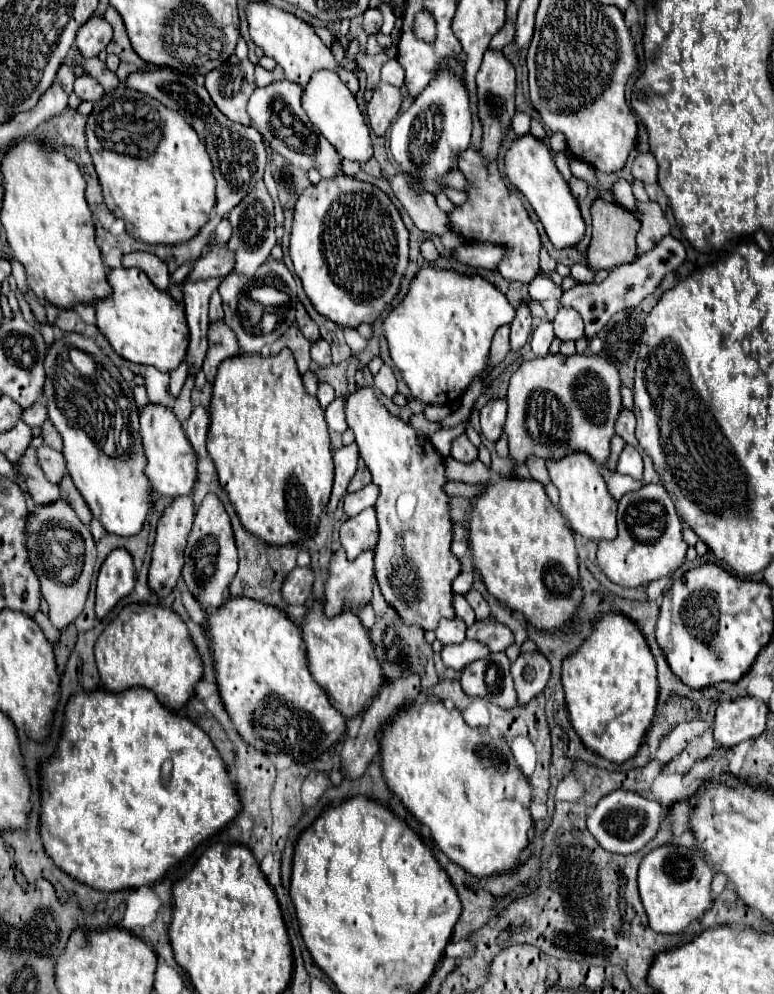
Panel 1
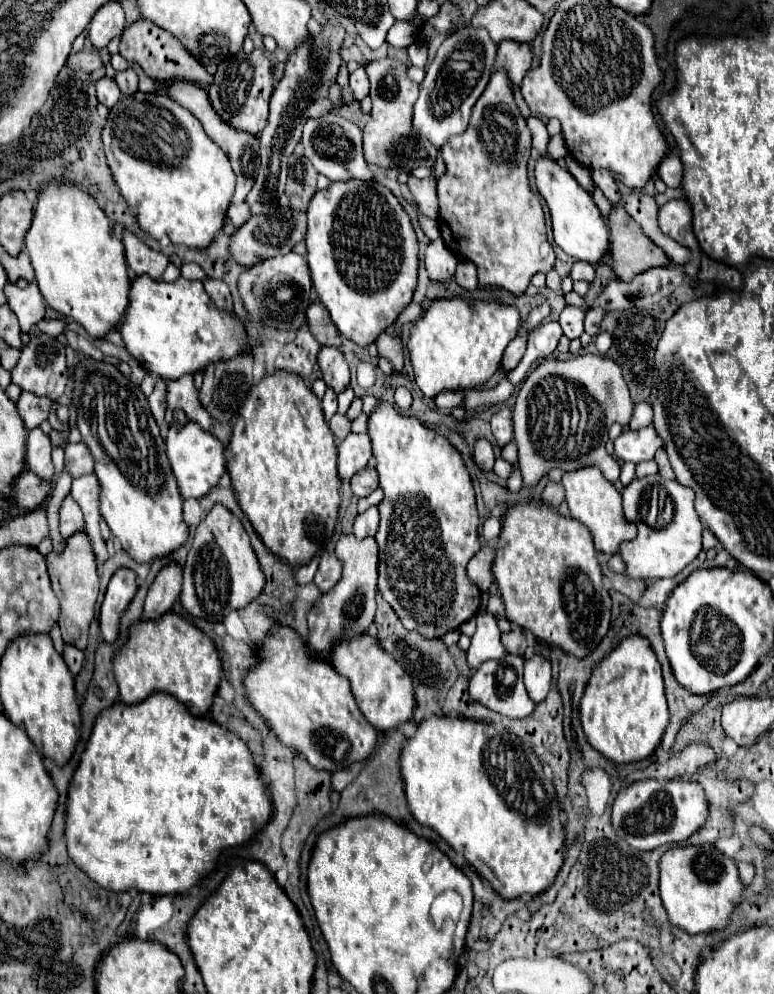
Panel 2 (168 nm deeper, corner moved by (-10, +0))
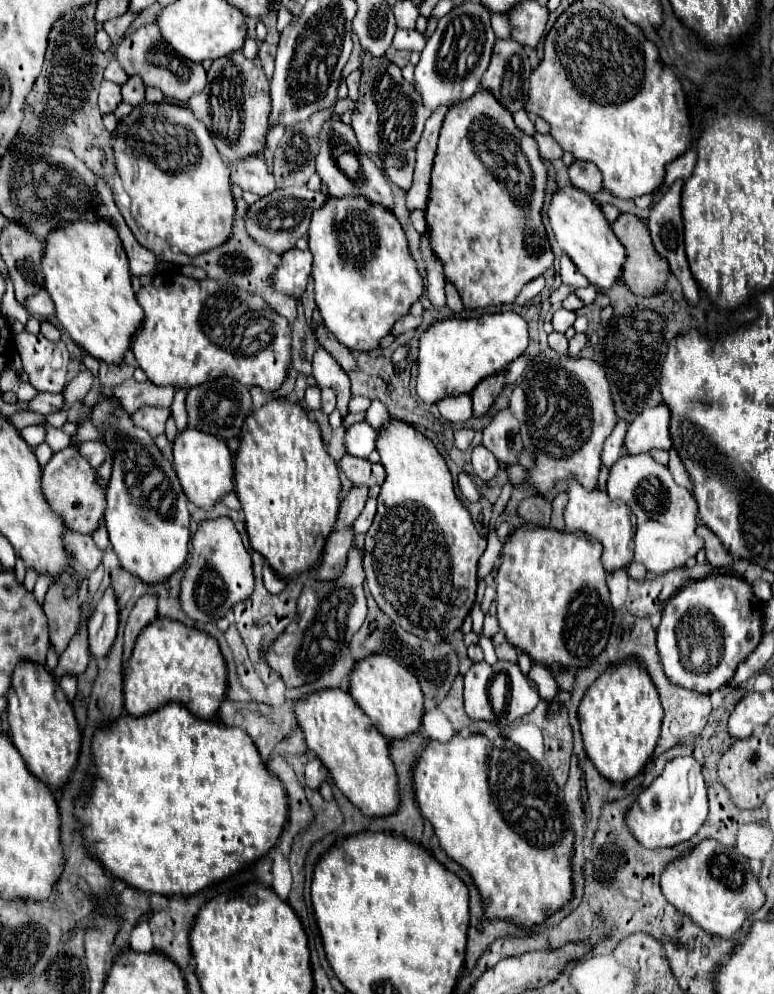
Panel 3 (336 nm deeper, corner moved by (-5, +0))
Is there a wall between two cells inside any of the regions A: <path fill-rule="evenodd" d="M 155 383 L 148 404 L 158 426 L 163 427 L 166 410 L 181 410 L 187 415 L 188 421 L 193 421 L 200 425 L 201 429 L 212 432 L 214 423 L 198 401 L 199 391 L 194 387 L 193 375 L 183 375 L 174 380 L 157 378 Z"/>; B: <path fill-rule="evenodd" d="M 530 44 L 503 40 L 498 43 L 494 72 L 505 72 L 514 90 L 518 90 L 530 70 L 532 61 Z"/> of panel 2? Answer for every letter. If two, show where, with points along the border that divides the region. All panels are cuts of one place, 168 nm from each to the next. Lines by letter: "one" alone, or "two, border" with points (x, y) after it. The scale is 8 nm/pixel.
A: two, border (166, 380), (163, 388), (166, 409)
B: one

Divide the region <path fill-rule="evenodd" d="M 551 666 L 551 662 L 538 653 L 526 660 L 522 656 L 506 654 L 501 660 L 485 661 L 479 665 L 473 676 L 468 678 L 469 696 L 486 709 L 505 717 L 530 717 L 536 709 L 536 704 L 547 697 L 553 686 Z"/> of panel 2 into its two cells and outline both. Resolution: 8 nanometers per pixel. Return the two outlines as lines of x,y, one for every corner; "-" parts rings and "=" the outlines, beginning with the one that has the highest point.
538,653
524,660
524,683
530,699
536,704
547,697
553,686
551,666
551,662
=
506,654
501,660
485,661
475,670
473,676
468,678
468,693
471,699
481,706
510,717
523,719
530,717
536,709
536,703
530,699
524,683
524,658

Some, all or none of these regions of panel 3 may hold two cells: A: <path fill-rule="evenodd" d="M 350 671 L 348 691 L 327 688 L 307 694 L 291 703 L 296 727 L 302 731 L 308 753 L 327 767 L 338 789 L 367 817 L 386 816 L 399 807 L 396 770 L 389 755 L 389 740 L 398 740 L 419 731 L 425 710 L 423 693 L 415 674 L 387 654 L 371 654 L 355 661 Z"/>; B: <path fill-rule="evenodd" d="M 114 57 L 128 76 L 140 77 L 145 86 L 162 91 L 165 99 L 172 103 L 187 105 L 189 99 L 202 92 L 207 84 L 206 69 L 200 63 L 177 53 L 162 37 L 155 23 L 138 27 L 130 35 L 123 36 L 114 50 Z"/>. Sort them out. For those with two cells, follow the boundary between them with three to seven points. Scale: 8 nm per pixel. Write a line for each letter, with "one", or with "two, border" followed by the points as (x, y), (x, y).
A: two, border (348, 691), (371, 724), (388, 740)
B: one

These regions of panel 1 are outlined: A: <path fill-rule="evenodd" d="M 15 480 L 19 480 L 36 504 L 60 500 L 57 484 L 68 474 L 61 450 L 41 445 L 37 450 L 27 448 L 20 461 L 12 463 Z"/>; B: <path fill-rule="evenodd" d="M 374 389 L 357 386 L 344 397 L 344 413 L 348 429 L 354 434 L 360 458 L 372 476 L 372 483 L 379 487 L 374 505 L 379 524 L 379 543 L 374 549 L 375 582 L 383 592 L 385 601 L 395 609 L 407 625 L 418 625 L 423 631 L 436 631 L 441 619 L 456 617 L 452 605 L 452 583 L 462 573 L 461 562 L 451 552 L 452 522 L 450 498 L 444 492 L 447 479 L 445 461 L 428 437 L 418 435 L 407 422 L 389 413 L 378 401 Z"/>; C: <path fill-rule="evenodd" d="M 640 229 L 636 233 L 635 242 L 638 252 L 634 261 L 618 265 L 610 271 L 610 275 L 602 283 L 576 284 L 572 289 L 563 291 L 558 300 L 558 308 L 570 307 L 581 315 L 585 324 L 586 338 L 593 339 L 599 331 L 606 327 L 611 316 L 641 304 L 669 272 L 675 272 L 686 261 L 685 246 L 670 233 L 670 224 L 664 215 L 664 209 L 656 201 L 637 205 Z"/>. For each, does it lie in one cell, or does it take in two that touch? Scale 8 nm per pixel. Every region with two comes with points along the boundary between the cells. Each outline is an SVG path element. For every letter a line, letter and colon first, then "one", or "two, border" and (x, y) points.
A: two, border (36, 450), (35, 460), (40, 470), (51, 482), (56, 484)
B: one
C: two, border (668, 234), (661, 237), (649, 249), (638, 254)

